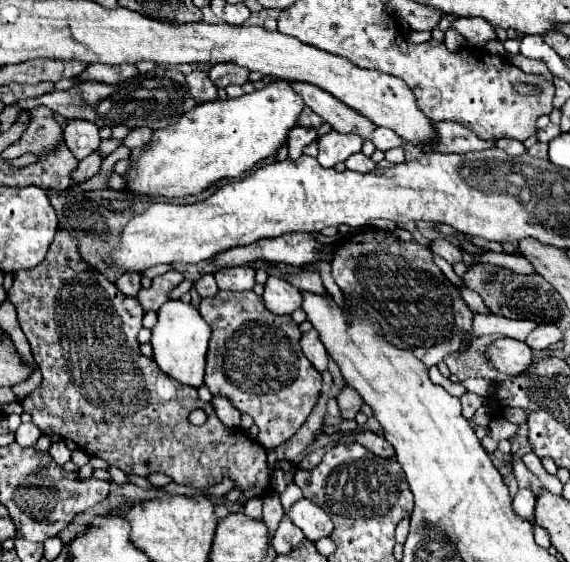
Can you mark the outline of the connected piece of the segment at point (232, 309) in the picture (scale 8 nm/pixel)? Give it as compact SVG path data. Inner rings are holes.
M218 291L214 297L202 299L200 303L200 315L204 321L212 327L212 339L208 349L208 361L206 361L206 377L204 383L210 389L212 395L228 397L230 403L240 411L254 419L258 425L258 441L266 447L278 447L280 443L288 441L300 425L306 421L310 411L314 409L318 395L320 395L320 373L312 367L312 363L304 357L300 349L300 337L298 325L292 321L290 315L272 315L266 307L262 297L258 297L254 291Z

